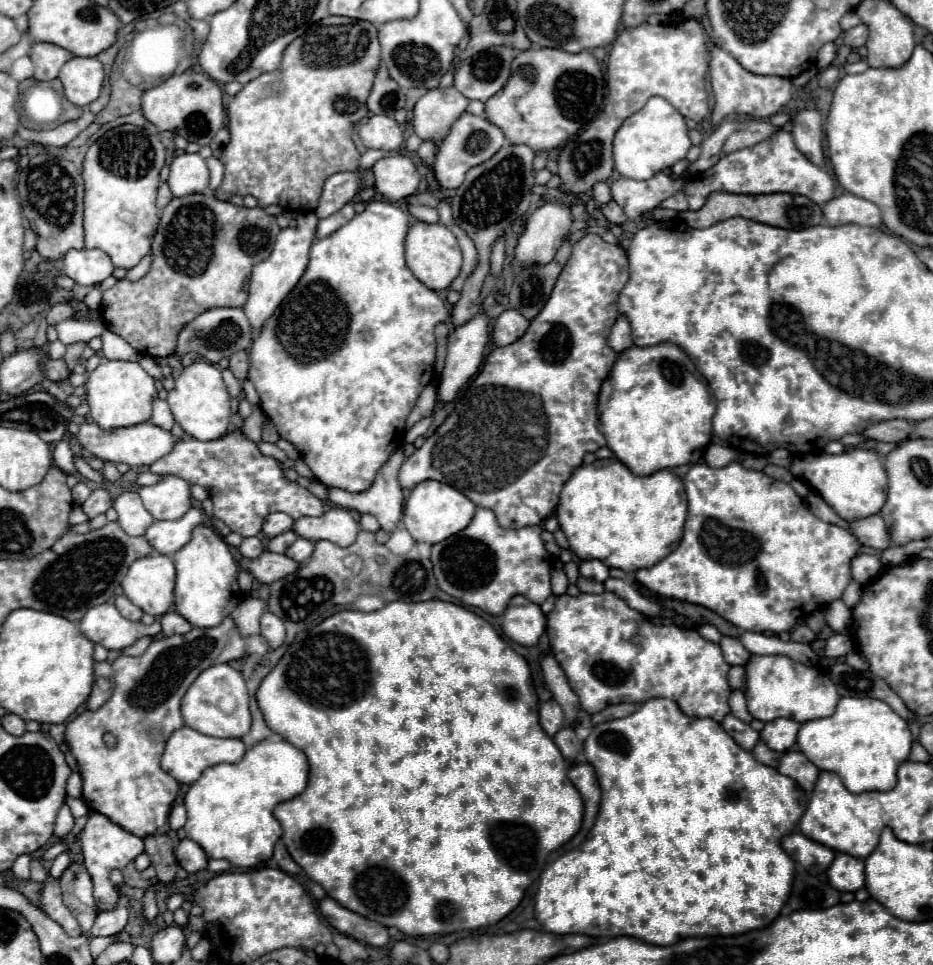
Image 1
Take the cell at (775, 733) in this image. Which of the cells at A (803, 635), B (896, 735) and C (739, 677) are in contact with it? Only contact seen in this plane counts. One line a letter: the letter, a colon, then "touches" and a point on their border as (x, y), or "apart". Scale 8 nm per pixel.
A: apart
B: touches (797, 735)
C: apart

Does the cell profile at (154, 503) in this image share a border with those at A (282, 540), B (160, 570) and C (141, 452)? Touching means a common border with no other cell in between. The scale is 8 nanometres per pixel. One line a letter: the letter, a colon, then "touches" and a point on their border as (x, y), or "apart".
A: apart
B: apart
C: apart

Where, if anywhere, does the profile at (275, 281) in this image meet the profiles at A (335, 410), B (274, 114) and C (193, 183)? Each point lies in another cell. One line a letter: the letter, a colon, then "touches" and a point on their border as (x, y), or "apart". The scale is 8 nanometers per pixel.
A: touches (294, 286)
B: touches (305, 211)
C: apart

